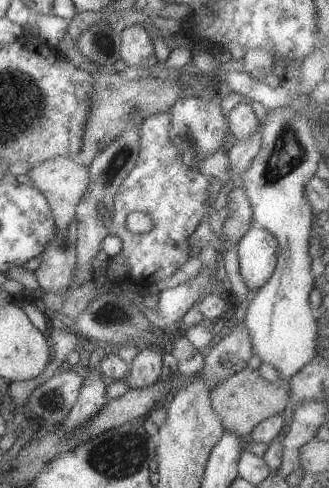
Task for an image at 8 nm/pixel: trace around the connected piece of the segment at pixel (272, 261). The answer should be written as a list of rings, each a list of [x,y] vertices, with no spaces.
[[[255,224],[239,240],[236,248],[240,274],[252,294],[274,274],[279,255],[278,241],[265,228]]]

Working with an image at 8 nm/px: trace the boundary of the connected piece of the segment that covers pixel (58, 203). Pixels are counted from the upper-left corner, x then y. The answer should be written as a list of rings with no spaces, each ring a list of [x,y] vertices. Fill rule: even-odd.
[[[56,157],[31,167],[27,172],[28,178],[31,180],[29,184],[42,192],[50,203],[58,233],[68,230],[70,222],[75,219],[76,207],[90,182],[89,170],[90,168],[74,162],[74,159],[70,157]]]

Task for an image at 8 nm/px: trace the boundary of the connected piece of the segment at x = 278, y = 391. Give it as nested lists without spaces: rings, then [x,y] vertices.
[[[247,366],[223,380],[210,392],[214,412],[221,420],[224,430],[235,433],[240,438],[249,439],[251,430],[263,420],[274,415],[281,415],[291,402],[288,379],[266,381],[257,370]]]

